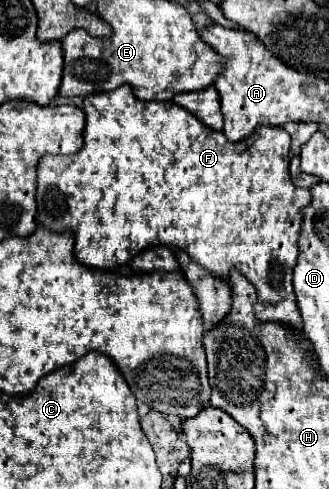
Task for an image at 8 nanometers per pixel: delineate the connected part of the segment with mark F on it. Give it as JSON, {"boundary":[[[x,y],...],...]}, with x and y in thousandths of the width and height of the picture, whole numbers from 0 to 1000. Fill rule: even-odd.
{"boundary":[[[365,176],[340,188],[310,188],[310,192],[280,192],[255,200],[255,233],[261,233],[261,262],[255,262],[255,303],[219,319],[134,319],[116,335],[116,454],[122,462],[158,470],[158,474],[219,474],[225,479],[225,524],[237,528],[243,540],[292,548],[292,552],[347,552],[359,544],[389,540],[407,524],[438,515],[444,507],[462,503],[517,503],[559,511],[590,536],[620,544],[650,569],[687,573],[705,548],[729,552],[760,581],[772,581],[784,613],[772,622],[772,638],[784,654],[796,658],[857,658],[875,671],[912,675],[918,679],[918,650],[906,626],[900,626],[900,605],[888,589],[888,552],[900,540],[906,524],[906,470],[918,454],[912,429],[948,413],[942,389],[930,384],[900,384],[881,372],[881,274],[863,262],[839,258],[796,258],[772,282],[736,286],[736,290],[693,290],[675,270],[638,266],[632,258],[614,258],[602,241],[590,241],[571,225],[553,225],[553,217],[529,209],[419,209],[395,184],[395,176]]]}

